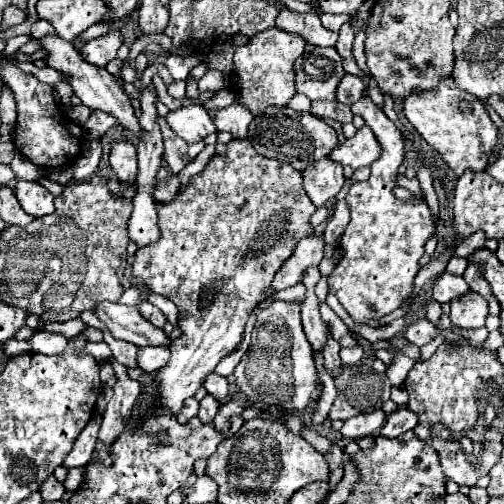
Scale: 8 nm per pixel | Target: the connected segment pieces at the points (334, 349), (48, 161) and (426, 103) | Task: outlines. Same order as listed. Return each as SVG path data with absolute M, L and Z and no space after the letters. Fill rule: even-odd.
M328 334L328 342L326 342L326 348L324 348L324 368L332 376L336 392L338 392L338 396L332 404L332 410L328 414L330 420L348 420L352 416L366 414L370 410L382 408L382 404L386 400L390 400L392 384L390 384L388 376L384 372L376 372L372 368L372 360L368 360L368 358L366 358L366 366L342 366L340 360L338 360L338 350L340 350L340 344L334 342L334 338Z
M12 64L2 66L2 78L14 92L18 104L18 122L14 132L16 150L38 168L58 168L58 166L72 164L80 154L80 146L84 138L82 128L78 124L70 124L64 118L64 114L58 110L50 84L42 84L38 78L22 72L18 66Z
M444 78L434 90L412 90L402 102L404 116L414 126L414 130L442 156L448 168L460 178L466 170L484 172L488 166L488 154L492 154L498 142L498 128L488 118L482 102L456 88L452 78Z

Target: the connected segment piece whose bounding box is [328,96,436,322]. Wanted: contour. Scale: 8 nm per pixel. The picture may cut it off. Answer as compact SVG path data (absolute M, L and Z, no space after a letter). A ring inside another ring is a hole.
M368 96L360 98L350 108L366 120L366 126L382 146L382 154L378 162L372 164L372 176L366 182L352 184L346 196L352 220L340 240L344 254L328 276L328 292L334 292L354 322L366 322L382 318L402 306L402 298L412 290L414 274L418 272L418 258L424 254L424 244L436 234L436 228L434 214L422 196L416 196L414 202L404 202L392 196L394 180L404 158L402 132ZM390 138L398 138L402 144L392 144Z

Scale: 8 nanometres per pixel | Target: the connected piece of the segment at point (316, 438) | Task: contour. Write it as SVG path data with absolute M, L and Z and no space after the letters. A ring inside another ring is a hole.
M310 427L303 429L300 435L322 454L328 452L332 446L332 442L330 440L319 435Z

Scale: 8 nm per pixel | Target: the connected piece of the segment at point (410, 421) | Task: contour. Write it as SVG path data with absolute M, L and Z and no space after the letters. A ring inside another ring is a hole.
M398 408L396 412L392 412L386 420L386 424L380 430L380 436L384 438L398 438L400 434L412 430L416 426L418 418L414 412L410 412L408 408Z

